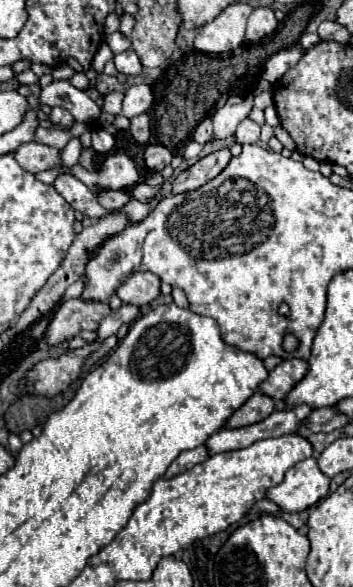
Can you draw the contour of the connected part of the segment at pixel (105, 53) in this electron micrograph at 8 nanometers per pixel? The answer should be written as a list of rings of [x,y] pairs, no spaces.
[[[103,42],[93,58],[92,66],[98,73],[102,73],[105,64],[109,60],[112,60],[113,57],[113,52],[109,48],[109,46],[105,42]]]

